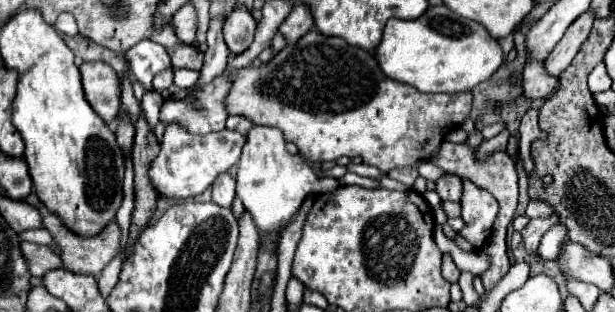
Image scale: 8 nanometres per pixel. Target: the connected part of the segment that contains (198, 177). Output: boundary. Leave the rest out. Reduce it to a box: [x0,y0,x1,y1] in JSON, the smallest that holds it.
[148,123,246,199]

